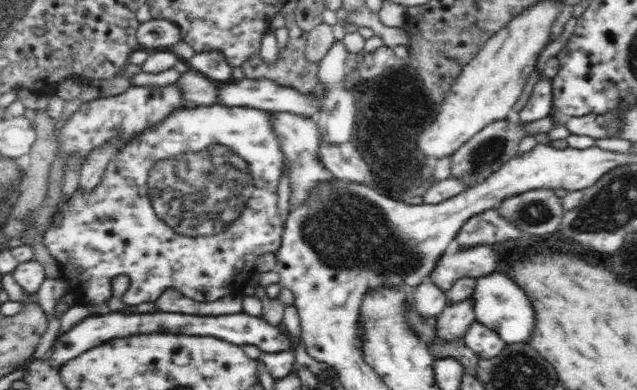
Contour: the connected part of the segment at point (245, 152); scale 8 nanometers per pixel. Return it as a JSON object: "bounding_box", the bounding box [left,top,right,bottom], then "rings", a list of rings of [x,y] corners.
{"bounding_box":[42,103,286,315],"rings":[[[222,103],[213,104],[213,106],[194,105],[193,108],[189,108],[188,106],[185,108],[177,108],[177,110],[173,110],[173,112],[171,112],[171,114],[169,114],[163,122],[159,122],[157,126],[147,128],[147,130],[143,130],[143,132],[139,134],[138,138],[135,138],[133,141],[125,142],[117,154],[115,154],[115,158],[113,158],[113,160],[109,162],[107,168],[105,168],[106,171],[103,172],[103,176],[101,176],[101,182],[99,182],[100,184],[91,193],[81,191],[81,189],[78,188],[68,203],[63,203],[63,201],[59,203],[56,217],[53,219],[50,227],[46,230],[46,233],[42,237],[43,244],[48,248],[51,256],[56,258],[57,262],[60,264],[60,271],[62,272],[61,278],[68,284],[70,296],[74,297],[76,302],[79,304],[92,304],[92,306],[94,306],[94,311],[89,315],[97,315],[94,313],[97,310],[97,307],[103,306],[103,304],[105,304],[105,300],[107,300],[107,298],[111,298],[114,293],[116,283],[115,275],[117,274],[125,274],[125,276],[127,276],[130,280],[129,287],[125,290],[121,298],[121,300],[129,306],[137,306],[137,304],[141,304],[142,302],[155,302],[155,300],[157,300],[157,298],[159,298],[159,296],[167,290],[167,288],[175,288],[175,290],[179,290],[179,292],[181,292],[182,296],[186,296],[187,298],[197,302],[213,302],[213,300],[219,300],[219,298],[223,298],[223,296],[243,296],[243,288],[246,286],[249,278],[251,278],[251,274],[255,271],[255,260],[257,260],[259,256],[267,254],[267,252],[277,252],[277,250],[279,250],[279,246],[281,246],[281,234],[283,234],[284,230],[284,221],[281,215],[279,215],[279,210],[277,209],[277,191],[285,159],[286,156],[281,150],[281,143],[279,143],[279,139],[277,139],[277,135],[275,135],[275,131],[273,131],[273,121],[271,121],[271,115],[265,111],[257,110],[256,108],[245,108],[243,106],[229,107],[223,105]]]}

